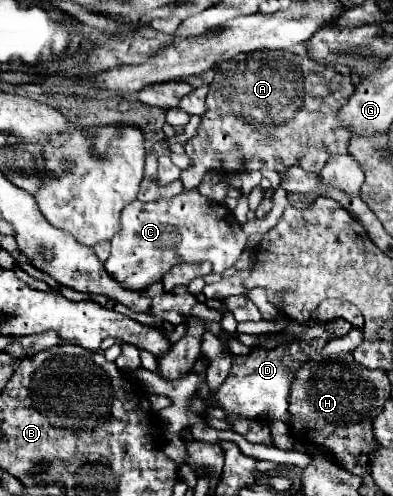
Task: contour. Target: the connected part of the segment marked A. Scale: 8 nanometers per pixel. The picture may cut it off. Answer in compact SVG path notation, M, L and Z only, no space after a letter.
M257 50L239 54L217 66L217 74L209 86L207 112L197 128L197 134L185 144L185 152L191 158L191 168L181 172L185 188L197 188L207 170L219 172L251 172L251 170L275 170L283 172L289 166L301 166L307 172L321 172L331 154L348 153L351 130L339 120L339 110L349 102L355 90L349 74L321 74L313 70L301 70L279 64L279 52Z

